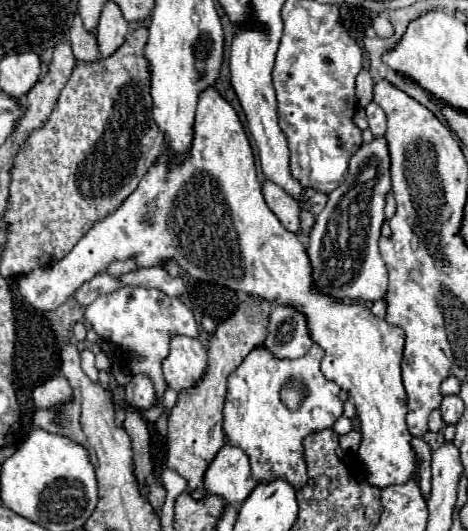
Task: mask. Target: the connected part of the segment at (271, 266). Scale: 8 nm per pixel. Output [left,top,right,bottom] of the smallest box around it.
[17,87,417,481]

